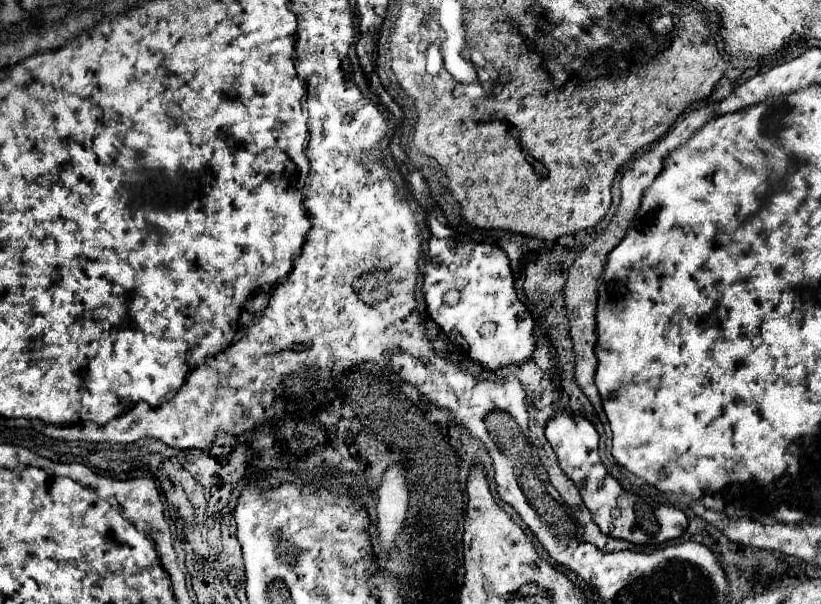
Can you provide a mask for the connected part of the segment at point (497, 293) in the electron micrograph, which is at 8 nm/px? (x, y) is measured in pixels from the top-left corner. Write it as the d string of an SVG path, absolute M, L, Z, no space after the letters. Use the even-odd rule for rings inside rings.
M474 241L461 243L450 250L426 250L426 268L424 268L424 300L428 314L432 320L440 326L440 330L446 334L446 338L462 352L468 354L472 362L482 364L482 368L496 372L506 366L522 366L526 364L534 350L536 350L536 340L534 340L534 320L528 312L528 308L518 300L514 292L514 276L512 270L508 268L508 258L506 254L490 244L476 244Z

